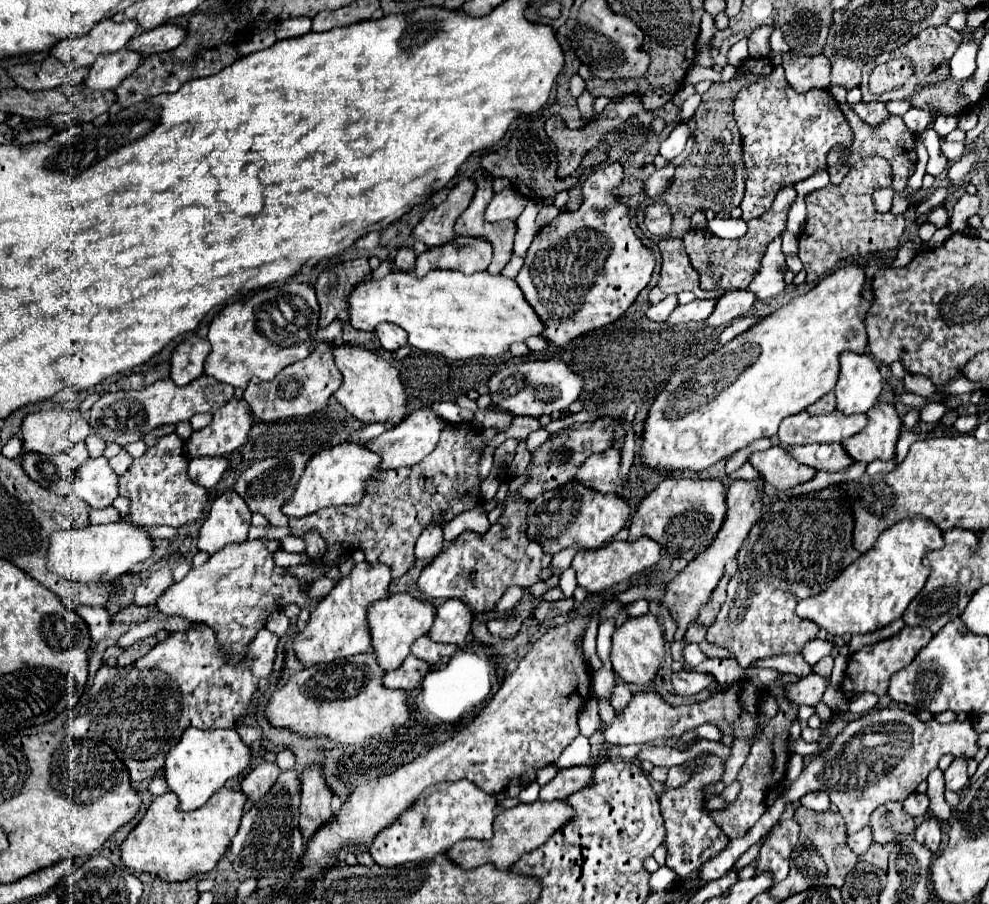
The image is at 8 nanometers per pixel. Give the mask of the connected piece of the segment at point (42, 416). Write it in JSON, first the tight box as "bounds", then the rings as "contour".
{"bounds":[21,409,91,455],"contour":[[[51,409],[27,415],[21,423],[23,449],[41,455],[57,455],[83,441],[91,433],[79,411]]]}

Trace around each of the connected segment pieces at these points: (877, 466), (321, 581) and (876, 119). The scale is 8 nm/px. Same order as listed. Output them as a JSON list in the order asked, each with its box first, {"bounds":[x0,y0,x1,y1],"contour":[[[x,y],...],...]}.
[{"bounds":[867,455,897,475],"contour":[[[893,455],[893,459],[889,459],[889,461],[873,461],[873,463],[869,463],[867,471],[869,471],[871,475],[877,475],[877,473],[893,471],[895,467],[897,467],[897,459],[895,459],[895,455]]]},{"bounds":[309,577,335,601],"contour":[[[319,577],[317,581],[313,581],[313,583],[311,583],[309,599],[315,599],[315,601],[323,599],[323,597],[329,593],[329,589],[331,589],[333,585],[335,585],[335,581],[331,581],[329,577]]]},{"bounds":[853,101,889,125],"contour":[[[861,101],[861,103],[853,105],[853,109],[869,125],[881,125],[889,117],[889,111],[887,111],[885,103],[881,103],[881,101],[873,101],[873,103]]]}]

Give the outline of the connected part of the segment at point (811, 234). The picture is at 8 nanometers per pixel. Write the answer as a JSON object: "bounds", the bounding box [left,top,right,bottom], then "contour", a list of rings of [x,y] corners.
{"bounds":[799,157,905,283],"contour":[[[863,157],[853,165],[841,185],[829,185],[805,197],[807,221],[799,237],[799,255],[807,273],[807,283],[817,283],[847,257],[865,257],[869,253],[899,247],[905,219],[893,213],[875,211],[873,191],[881,187],[891,187],[891,167],[881,157]]]}

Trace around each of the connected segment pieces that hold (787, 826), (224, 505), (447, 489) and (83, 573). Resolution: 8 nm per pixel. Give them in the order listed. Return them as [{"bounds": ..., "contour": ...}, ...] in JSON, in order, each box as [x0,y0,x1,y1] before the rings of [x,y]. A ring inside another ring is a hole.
[{"bounds":[755,819,799,883],"contour":[[[795,819],[779,821],[761,841],[761,851],[755,865],[755,875],[773,873],[773,883],[779,883],[789,873],[789,855],[797,843],[799,825]]]},{"bounds":[197,493,251,555],"contour":[[[237,493],[217,497],[207,519],[199,529],[197,549],[209,555],[223,549],[227,543],[243,543],[251,527],[251,511]]]},{"bounds":[289,421,485,579],"contour":[[[447,421],[437,447],[421,463],[375,473],[359,503],[323,509],[303,519],[289,519],[289,533],[293,537],[303,537],[309,531],[317,531],[327,547],[339,543],[345,553],[359,549],[365,553],[367,563],[383,563],[391,569],[393,579],[399,579],[415,565],[415,541],[425,527],[443,527],[453,517],[479,503],[479,459],[483,449],[485,439],[479,429],[471,423]]]},{"bounds":[47,523,153,585],"contour":[[[129,523],[89,525],[85,529],[57,531],[49,537],[47,569],[51,569],[51,573],[63,579],[87,585],[87,583],[111,581],[113,577],[129,571],[133,565],[147,561],[151,553],[153,553],[151,537]]]}]

